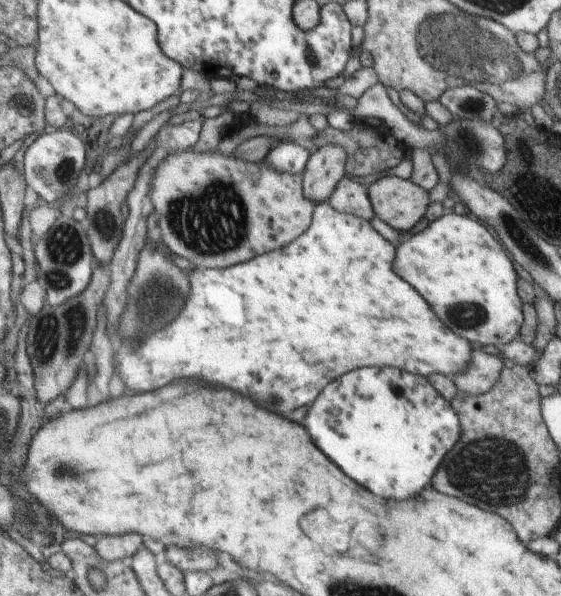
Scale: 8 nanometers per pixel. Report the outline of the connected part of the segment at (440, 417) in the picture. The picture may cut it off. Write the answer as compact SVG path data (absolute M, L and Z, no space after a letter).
M391 367L355 369L339 377L339 381L331 381L331 385L323 389L323 397L305 413L303 427L311 443L319 445L343 473L351 473L359 485L367 485L371 493L393 501L411 499L427 489L441 459L459 438L458 414L450 402L426 378Z

